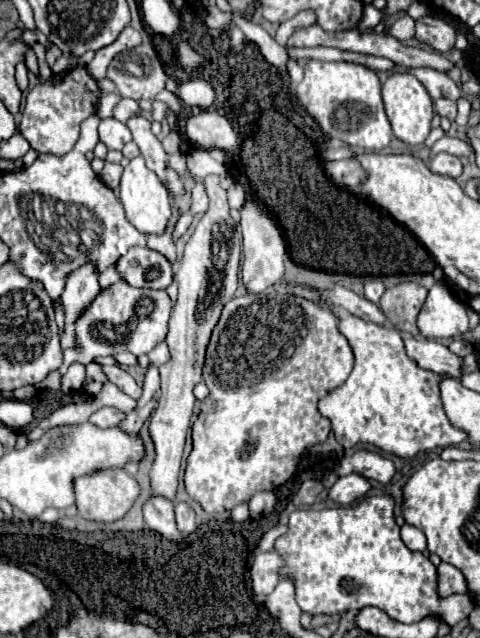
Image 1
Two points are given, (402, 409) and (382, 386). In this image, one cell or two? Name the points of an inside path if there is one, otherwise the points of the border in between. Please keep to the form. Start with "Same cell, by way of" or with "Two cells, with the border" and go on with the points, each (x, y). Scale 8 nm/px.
Same cell, by way of (408, 394)

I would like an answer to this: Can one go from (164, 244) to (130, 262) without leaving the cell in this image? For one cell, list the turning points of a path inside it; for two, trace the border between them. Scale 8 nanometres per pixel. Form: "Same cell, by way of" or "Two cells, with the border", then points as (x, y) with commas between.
Two cells, with the border (147, 247), (155, 250), (158, 254), (162, 254), (175, 267)

